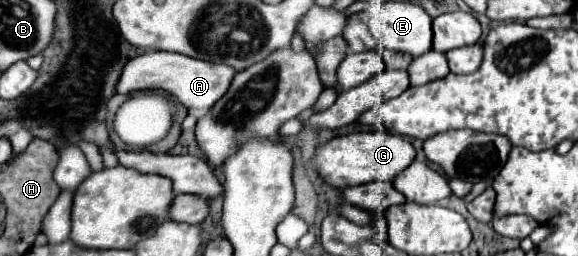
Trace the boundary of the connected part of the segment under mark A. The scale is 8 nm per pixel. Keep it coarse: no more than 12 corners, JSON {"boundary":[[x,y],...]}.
{"boundary":[[180,53],[130,59],[116,93],[160,89],[188,109],[222,99],[236,69]]}

